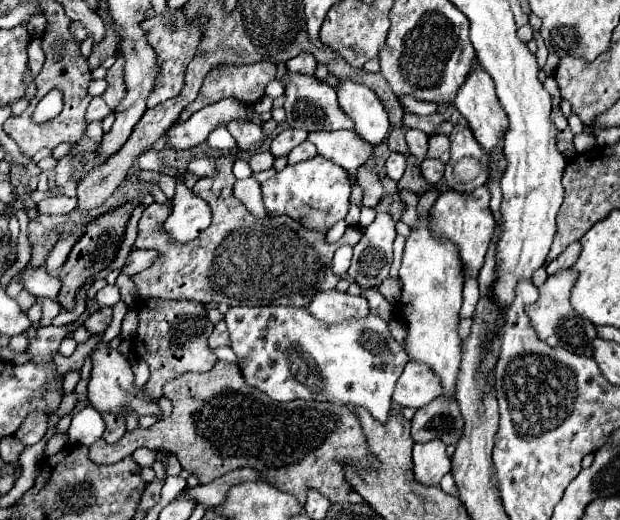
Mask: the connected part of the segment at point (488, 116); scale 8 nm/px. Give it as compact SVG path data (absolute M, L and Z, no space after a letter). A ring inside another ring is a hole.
M478 65L478 69L472 69L472 73L468 75L466 83L462 85L462 89L458 91L458 97L454 99L454 105L458 107L458 111L468 119L468 125L478 141L478 145L484 149L484 153L490 157L490 151L498 147L500 139L504 137L504 133L508 131L508 117L502 109L502 105L498 103L496 91L494 91L494 81L492 77L482 71L482 67Z

